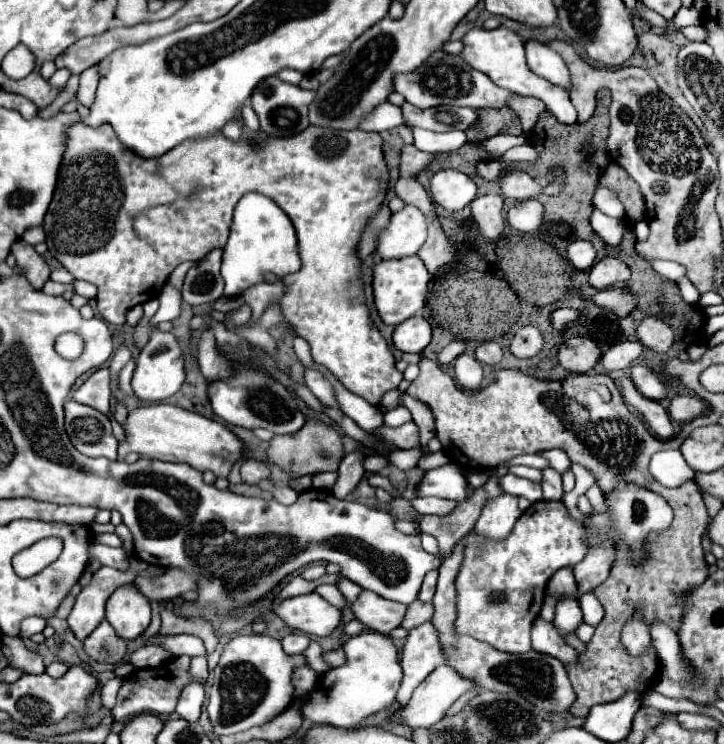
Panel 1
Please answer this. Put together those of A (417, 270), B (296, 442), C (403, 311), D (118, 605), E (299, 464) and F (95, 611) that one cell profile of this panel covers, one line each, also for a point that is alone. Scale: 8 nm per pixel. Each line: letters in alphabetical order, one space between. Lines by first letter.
A C
B E
D
F

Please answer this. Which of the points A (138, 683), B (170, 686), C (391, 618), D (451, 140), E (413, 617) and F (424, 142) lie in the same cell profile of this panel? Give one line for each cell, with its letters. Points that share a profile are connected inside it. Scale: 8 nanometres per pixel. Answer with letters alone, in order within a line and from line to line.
A B
C
D F
E

